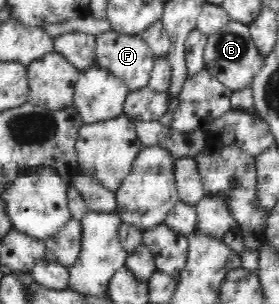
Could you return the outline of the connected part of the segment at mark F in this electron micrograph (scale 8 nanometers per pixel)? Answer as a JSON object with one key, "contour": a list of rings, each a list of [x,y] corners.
{"contour":[[[109,30],[95,38],[95,63],[119,77],[130,91],[148,86],[155,55],[140,35]]]}

